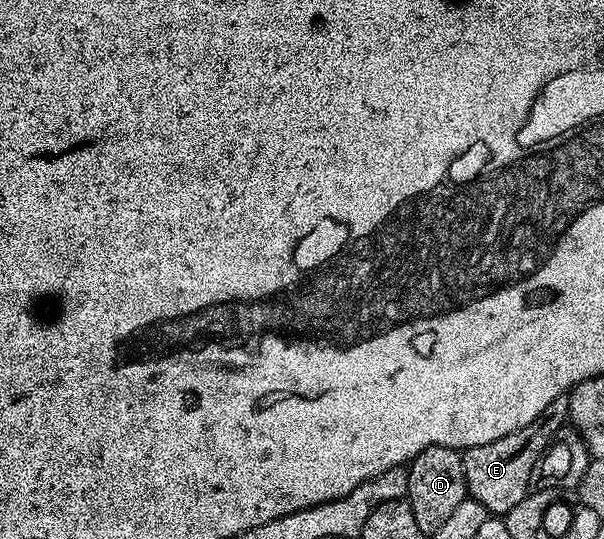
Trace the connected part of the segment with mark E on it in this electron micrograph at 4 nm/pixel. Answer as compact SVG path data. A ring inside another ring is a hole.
M568 394L555 397L543 413L531 425L515 429L507 433L507 437L499 437L499 441L491 441L487 445L475 445L464 452L465 489L468 498L479 501L494 516L503 517L514 505L519 505L531 488L531 469L535 469L535 461L544 453L545 448L553 442L561 427L569 419Z

